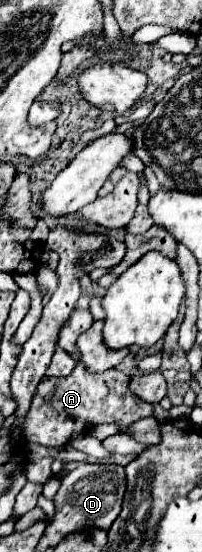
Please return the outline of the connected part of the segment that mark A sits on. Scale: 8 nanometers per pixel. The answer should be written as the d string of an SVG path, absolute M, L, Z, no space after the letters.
M75 366L73 374L67 378L43 378L37 386L35 400L25 418L25 438L27 442L37 442L43 446L63 446L69 442L71 432L85 432L87 424L117 424L131 426L141 418L153 416L153 404L137 398L129 388L129 376L119 370L109 370L101 374L91 374Z

